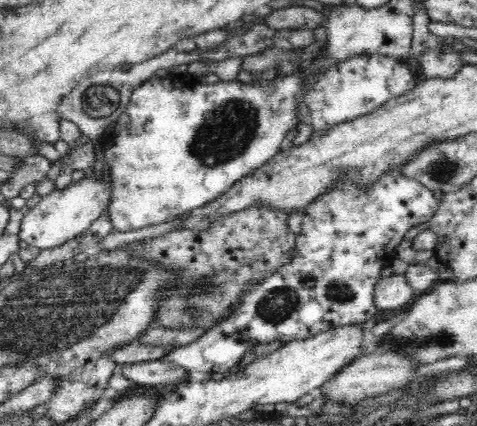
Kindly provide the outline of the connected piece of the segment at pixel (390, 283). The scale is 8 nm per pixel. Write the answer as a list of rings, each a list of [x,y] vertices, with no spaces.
[[[392,274],[387,278],[382,278],[376,284],[373,296],[375,305],[382,310],[400,308],[400,306],[406,308],[414,298],[416,296],[412,293],[412,287],[408,285],[403,274]]]

